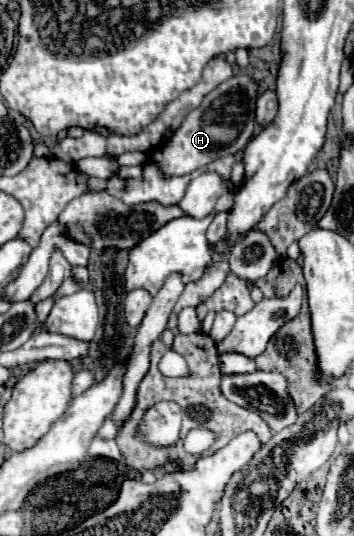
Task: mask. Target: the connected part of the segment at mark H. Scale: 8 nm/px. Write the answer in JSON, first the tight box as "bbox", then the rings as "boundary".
{"bbox":[151,74,259,176],"boundary":[[[233,74],[229,80],[221,82],[205,100],[189,112],[181,128],[151,156],[153,162],[167,176],[183,176],[193,170],[221,158],[227,154],[237,154],[253,136],[255,126],[255,100],[259,96],[259,84],[247,74]]]}

